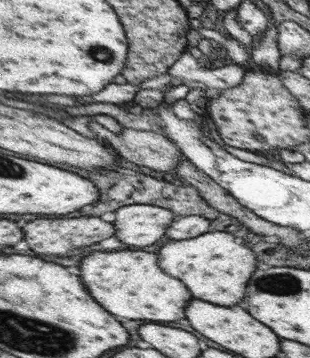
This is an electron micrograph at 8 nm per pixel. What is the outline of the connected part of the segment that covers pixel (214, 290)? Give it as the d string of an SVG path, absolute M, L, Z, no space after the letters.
M211 230L196 238L172 240L158 250L158 256L164 260L164 268L168 268L172 276L180 276L180 280L196 292L196 298L220 306L238 304L244 298L250 274L256 270L254 252L243 245L242 238L238 239L229 232Z

